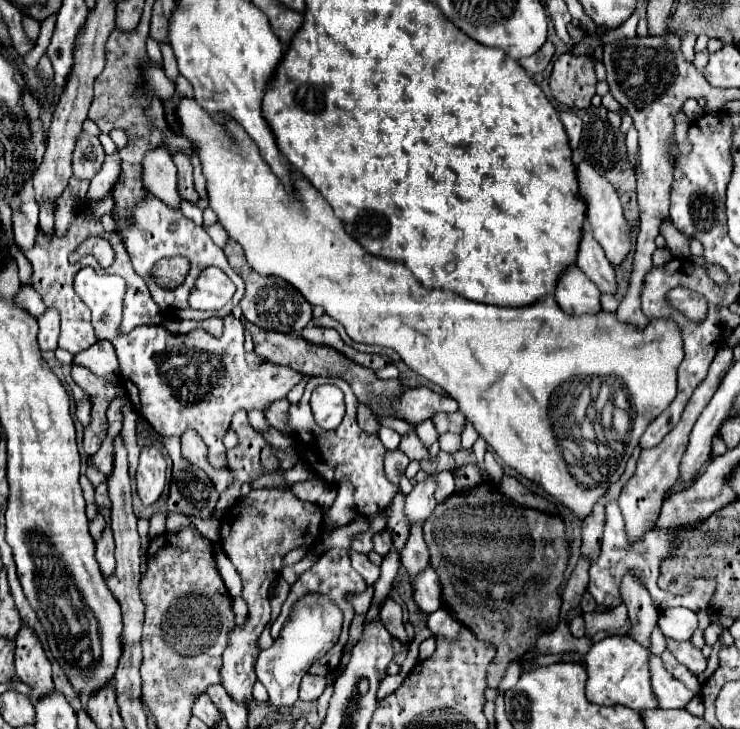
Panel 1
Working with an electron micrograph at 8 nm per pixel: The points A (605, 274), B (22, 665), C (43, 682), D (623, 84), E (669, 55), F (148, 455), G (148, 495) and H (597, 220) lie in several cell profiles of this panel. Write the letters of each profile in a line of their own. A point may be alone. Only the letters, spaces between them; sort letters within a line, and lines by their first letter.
A
B C
D E
F G
H

